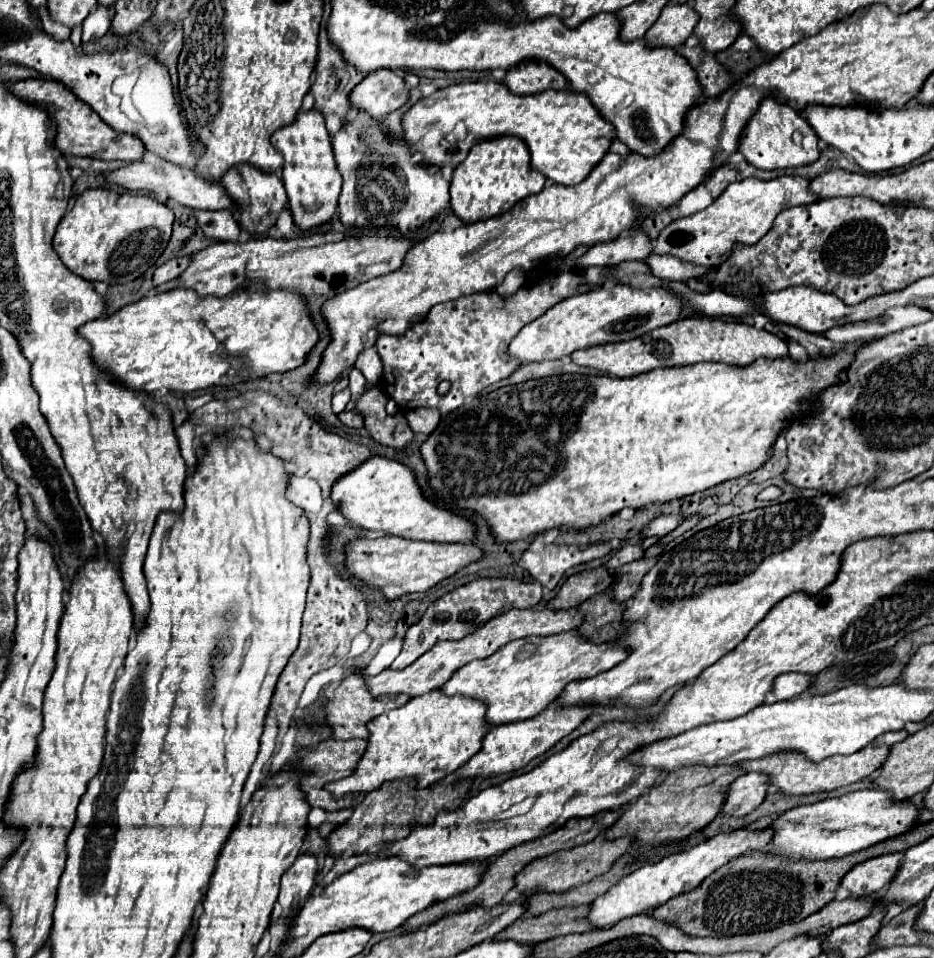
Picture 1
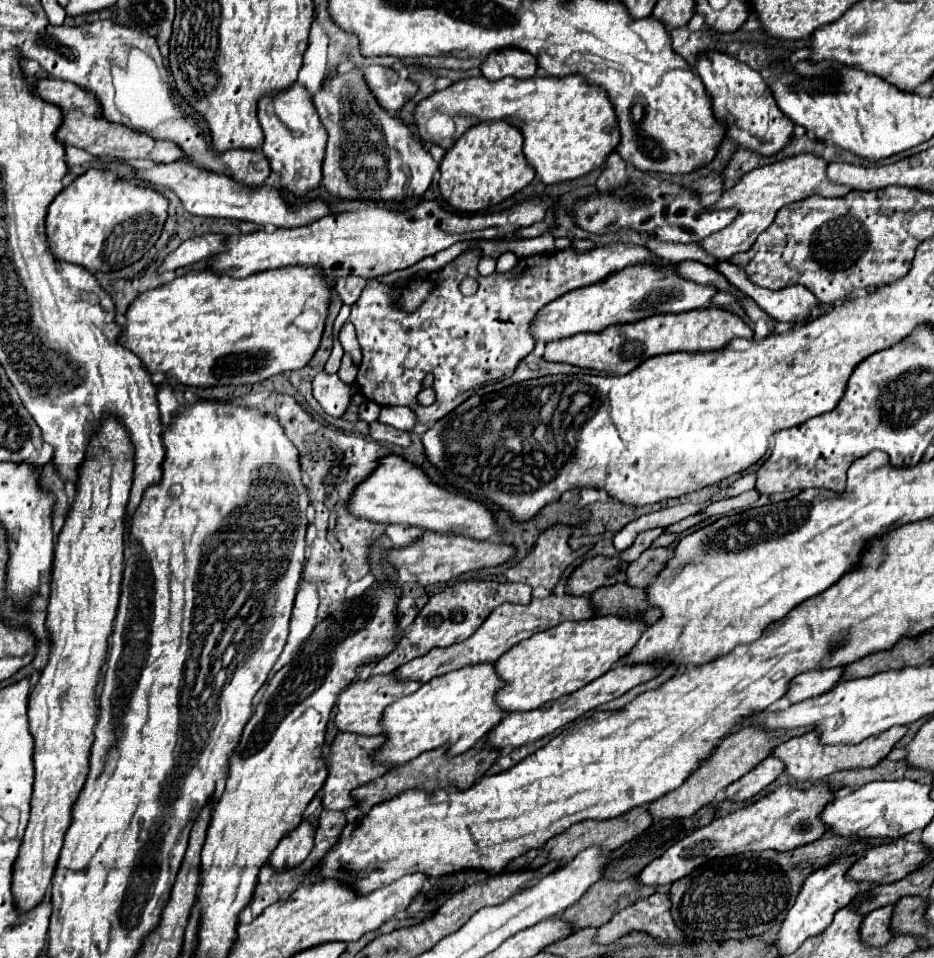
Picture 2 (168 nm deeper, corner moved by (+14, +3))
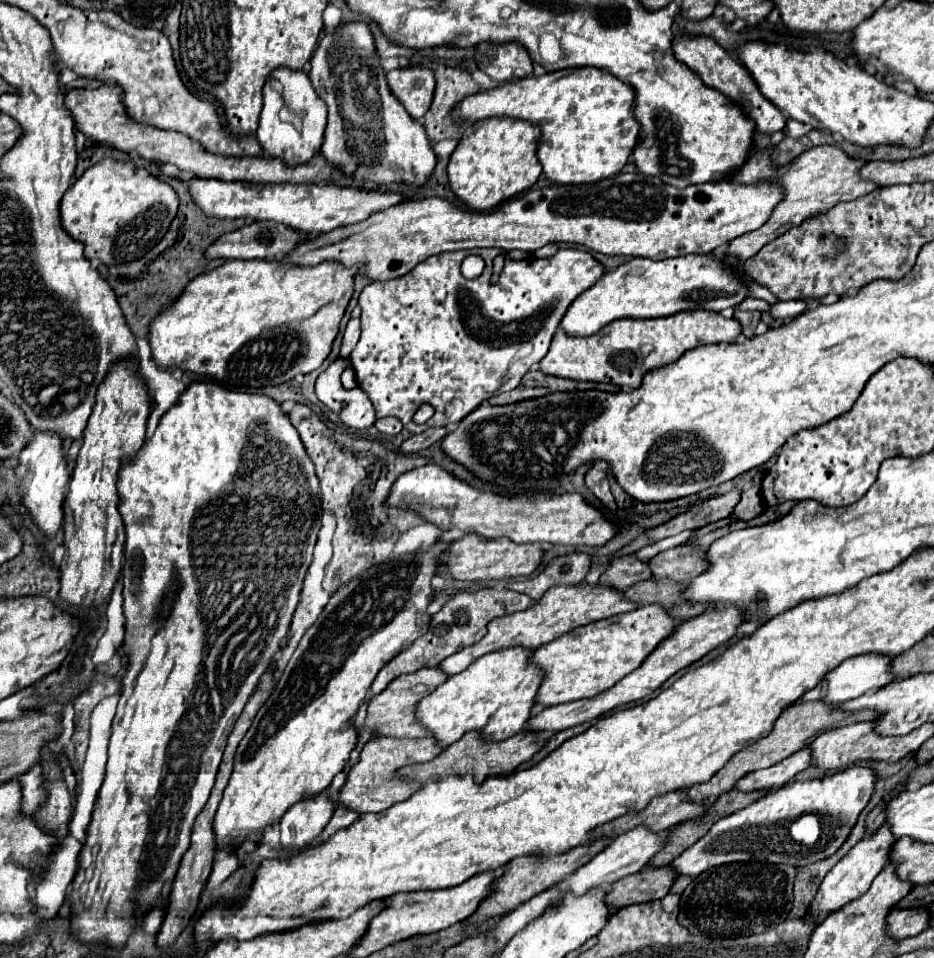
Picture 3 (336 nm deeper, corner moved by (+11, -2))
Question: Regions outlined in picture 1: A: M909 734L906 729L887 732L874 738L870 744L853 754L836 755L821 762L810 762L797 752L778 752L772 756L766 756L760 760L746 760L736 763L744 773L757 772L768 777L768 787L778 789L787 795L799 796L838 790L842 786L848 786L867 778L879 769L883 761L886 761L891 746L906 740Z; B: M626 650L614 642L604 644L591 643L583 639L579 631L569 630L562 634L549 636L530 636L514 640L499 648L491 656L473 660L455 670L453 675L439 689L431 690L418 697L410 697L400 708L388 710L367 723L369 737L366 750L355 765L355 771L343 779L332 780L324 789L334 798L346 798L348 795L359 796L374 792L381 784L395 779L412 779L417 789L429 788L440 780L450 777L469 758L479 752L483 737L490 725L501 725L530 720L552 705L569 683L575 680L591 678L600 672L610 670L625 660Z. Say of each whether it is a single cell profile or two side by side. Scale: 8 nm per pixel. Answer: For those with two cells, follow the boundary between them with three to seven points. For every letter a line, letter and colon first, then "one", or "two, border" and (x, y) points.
A: one
B: two, border (437, 690), (446, 695), (460, 694), (478, 699), (485, 708), (484, 720), (489, 725)

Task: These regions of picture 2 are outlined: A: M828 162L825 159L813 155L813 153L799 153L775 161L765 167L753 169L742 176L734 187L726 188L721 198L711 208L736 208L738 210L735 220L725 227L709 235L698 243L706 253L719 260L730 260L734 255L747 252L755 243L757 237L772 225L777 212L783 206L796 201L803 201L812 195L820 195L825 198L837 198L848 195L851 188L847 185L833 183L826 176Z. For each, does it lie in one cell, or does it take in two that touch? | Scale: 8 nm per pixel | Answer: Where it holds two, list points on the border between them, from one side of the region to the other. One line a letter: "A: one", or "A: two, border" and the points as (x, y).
A: one

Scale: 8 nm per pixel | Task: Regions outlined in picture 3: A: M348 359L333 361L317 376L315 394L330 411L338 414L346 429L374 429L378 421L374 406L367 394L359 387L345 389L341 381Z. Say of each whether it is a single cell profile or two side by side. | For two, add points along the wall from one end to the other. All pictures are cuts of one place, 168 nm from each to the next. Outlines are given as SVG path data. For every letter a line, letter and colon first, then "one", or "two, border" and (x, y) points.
A: one

